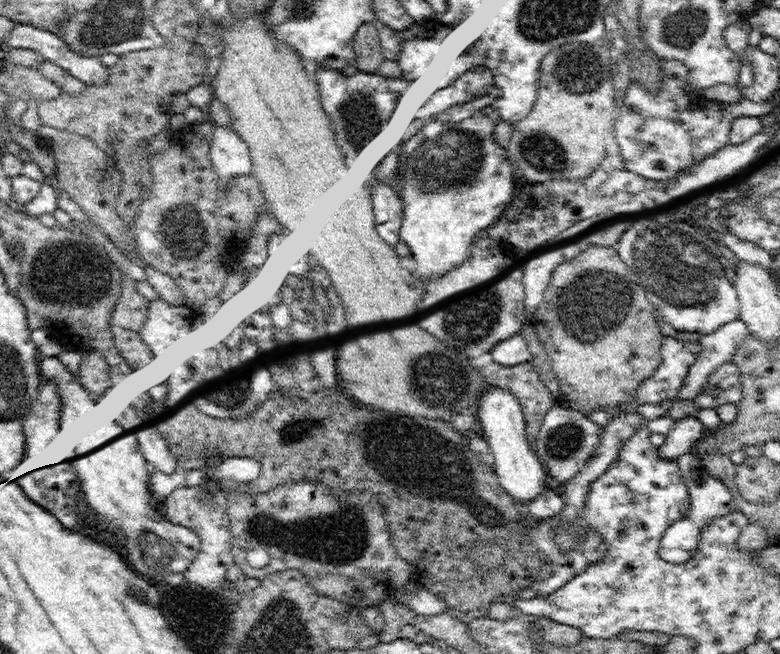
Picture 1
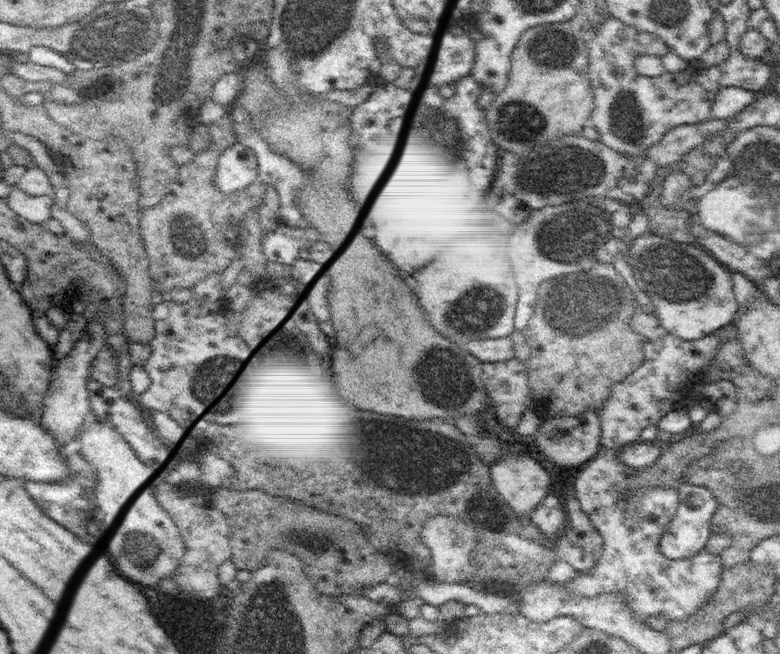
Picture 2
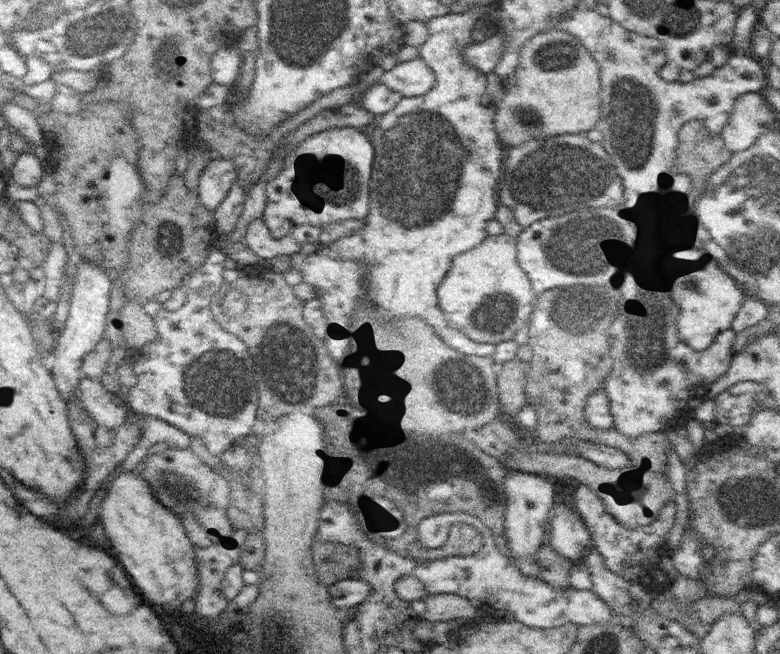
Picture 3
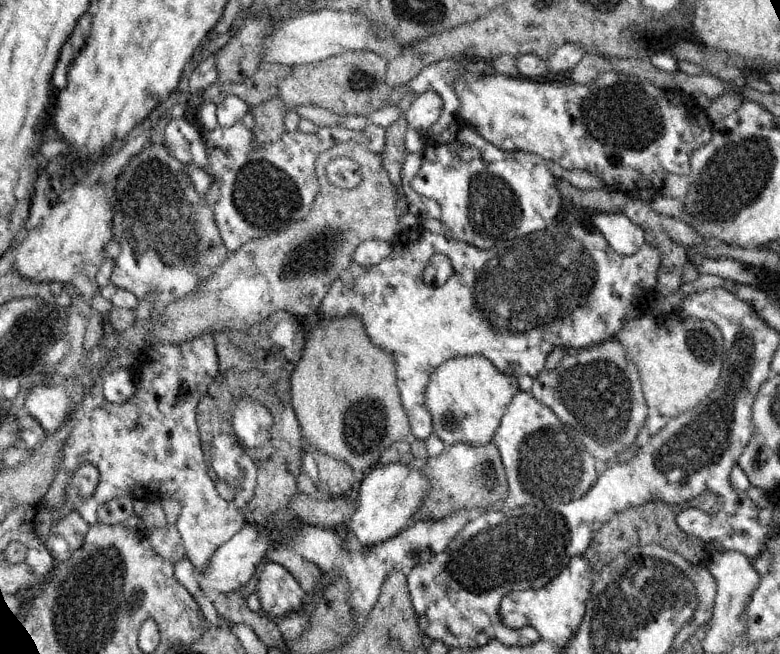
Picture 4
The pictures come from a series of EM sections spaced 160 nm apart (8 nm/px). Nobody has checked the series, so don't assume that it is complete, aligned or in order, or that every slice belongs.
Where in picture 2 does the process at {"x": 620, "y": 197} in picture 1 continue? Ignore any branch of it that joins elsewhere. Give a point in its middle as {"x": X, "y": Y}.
{"x": 570, "y": 201}

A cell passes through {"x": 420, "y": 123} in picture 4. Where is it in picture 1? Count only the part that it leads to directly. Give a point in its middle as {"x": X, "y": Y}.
{"x": 230, "y": 156}

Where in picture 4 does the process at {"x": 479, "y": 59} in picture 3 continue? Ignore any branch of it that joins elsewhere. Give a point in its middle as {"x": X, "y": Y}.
{"x": 456, "y": 596}

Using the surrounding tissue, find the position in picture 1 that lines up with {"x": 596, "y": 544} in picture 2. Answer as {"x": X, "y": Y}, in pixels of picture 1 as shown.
{"x": 605, "y": 547}

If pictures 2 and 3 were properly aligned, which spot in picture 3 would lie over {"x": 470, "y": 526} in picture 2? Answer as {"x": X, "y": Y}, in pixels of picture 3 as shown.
{"x": 475, "y": 529}

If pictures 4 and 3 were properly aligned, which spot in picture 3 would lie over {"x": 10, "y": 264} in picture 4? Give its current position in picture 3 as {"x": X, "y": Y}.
{"x": 164, "y": 639}

